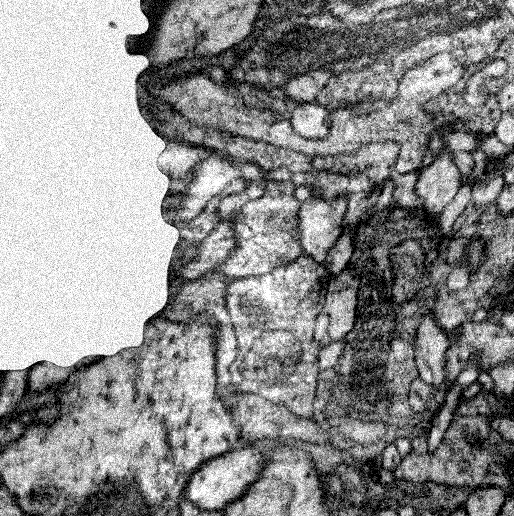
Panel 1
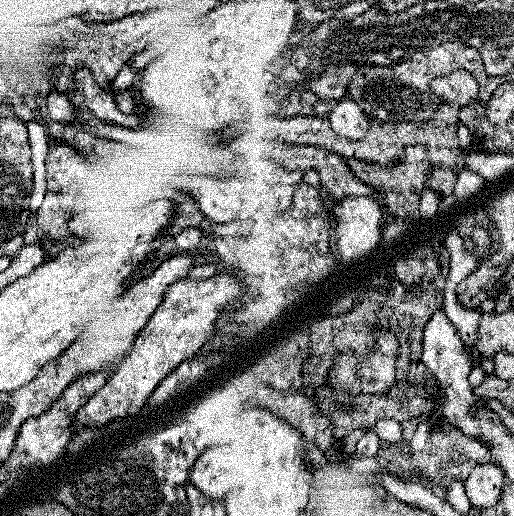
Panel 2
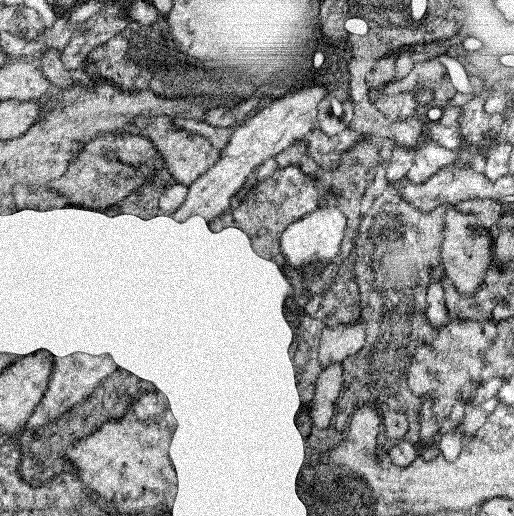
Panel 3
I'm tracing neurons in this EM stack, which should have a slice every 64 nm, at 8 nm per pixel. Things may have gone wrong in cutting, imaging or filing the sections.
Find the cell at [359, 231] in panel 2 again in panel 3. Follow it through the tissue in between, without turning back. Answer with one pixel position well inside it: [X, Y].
[318, 237]

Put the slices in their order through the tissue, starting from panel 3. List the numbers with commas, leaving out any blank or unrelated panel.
3, 1, 2

